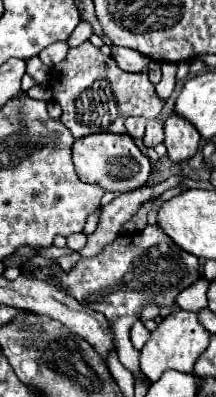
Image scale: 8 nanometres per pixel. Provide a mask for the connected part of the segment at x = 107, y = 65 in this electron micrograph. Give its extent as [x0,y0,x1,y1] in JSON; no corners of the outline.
[50,41,164,139]

